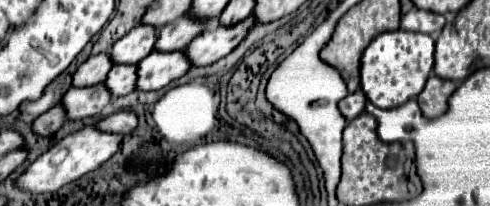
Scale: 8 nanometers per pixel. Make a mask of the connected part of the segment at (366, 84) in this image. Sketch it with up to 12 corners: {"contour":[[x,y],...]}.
{"contour":[[380,33],[362,55],[368,101],[392,109],[418,97],[434,39]]}

